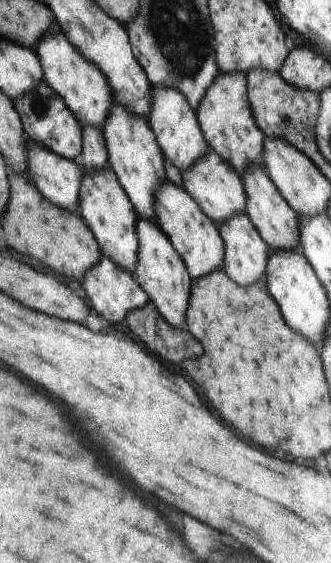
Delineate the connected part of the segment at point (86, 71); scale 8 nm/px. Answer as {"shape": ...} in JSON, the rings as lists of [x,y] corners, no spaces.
{"shape":[[[57,30],[53,35],[46,35],[34,48],[44,69],[44,80],[63,98],[82,125],[92,123],[95,127],[103,128],[112,112],[108,78],[93,61],[88,62],[82,54],[78,54],[78,50],[66,40],[64,34]]]}

